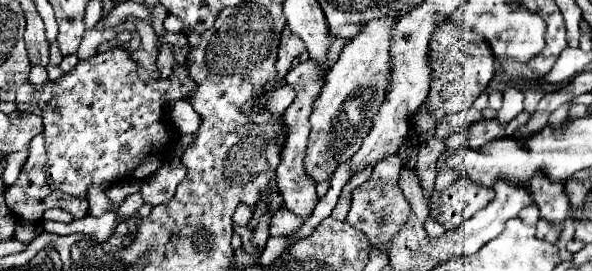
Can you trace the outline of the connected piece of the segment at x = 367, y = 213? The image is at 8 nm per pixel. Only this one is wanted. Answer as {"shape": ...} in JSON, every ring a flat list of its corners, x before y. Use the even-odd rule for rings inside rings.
{"shape":[[393,185,385,187,385,191,367,189,367,187,363,191,357,189,355,195,353,195,349,215,347,215,349,225,353,225,361,233,365,233,373,249,383,249,387,255,391,253,391,243,393,243,397,231,401,231,401,227,405,227,405,223,411,215,411,207,409,207,407,199,399,191,393,191,393,189,395,189]]}

